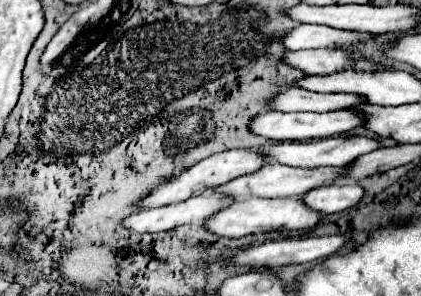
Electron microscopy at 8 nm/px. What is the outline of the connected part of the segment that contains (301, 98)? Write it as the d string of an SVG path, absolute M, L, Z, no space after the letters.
M291 88L271 100L271 106L279 112L333 112L359 104L367 104L367 98L347 92L309 92L303 88Z

